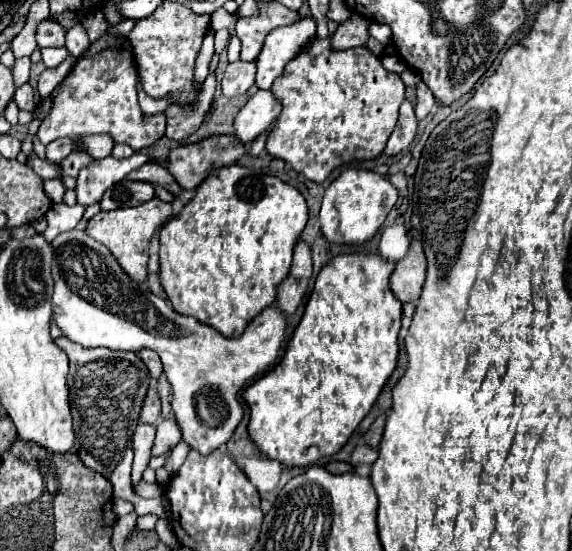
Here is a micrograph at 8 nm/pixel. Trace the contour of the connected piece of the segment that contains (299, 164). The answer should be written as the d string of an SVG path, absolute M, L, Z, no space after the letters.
M314 38L308 46L286 64L284 72L274 80L272 94L282 102L282 112L266 140L266 152L282 158L296 172L302 172L312 182L324 182L330 172L354 160L370 160L382 154L386 140L394 130L398 108L404 102L404 84L398 74L388 72L380 58L366 48L330 50L330 40Z

